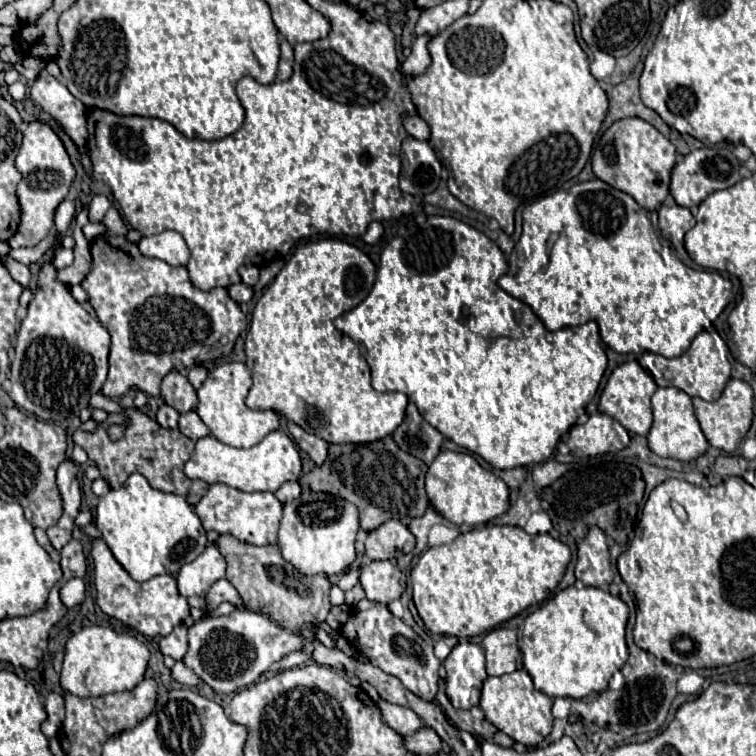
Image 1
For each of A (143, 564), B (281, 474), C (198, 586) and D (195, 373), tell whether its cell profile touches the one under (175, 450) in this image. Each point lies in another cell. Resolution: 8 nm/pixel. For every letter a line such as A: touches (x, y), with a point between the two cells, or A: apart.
A: touches (154, 487)
B: touches (187, 475)
C: apart
D: apart

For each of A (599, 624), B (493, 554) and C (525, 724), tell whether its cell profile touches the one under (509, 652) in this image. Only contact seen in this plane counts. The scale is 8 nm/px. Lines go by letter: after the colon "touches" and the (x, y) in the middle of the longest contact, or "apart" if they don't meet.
A: touches (522, 657)
B: touches (492, 629)
C: touches (505, 673)

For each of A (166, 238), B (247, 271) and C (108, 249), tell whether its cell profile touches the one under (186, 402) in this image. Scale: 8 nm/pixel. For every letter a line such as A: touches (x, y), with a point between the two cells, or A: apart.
A: apart
B: apart
C: touches (163, 379)

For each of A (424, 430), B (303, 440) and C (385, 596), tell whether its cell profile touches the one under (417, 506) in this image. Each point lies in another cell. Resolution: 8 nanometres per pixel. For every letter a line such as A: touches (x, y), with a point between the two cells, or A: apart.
A: touches (407, 451)
B: touches (326, 457)
C: apart

